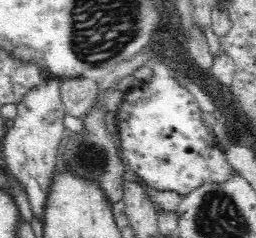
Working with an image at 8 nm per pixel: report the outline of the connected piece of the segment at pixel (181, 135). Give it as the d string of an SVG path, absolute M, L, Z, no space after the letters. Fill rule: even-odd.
M152 62L151 79L143 81L137 89L133 89L125 103L122 103L117 112L119 119L119 135L121 135L122 159L133 175L137 175L145 185L159 191L173 191L179 195L187 195L200 185L206 183L223 183L231 179L235 172L231 164L223 159L222 151L215 145L215 137L205 129L200 116L200 107L193 95L177 81L173 81L169 73L163 73L165 68L161 62Z

